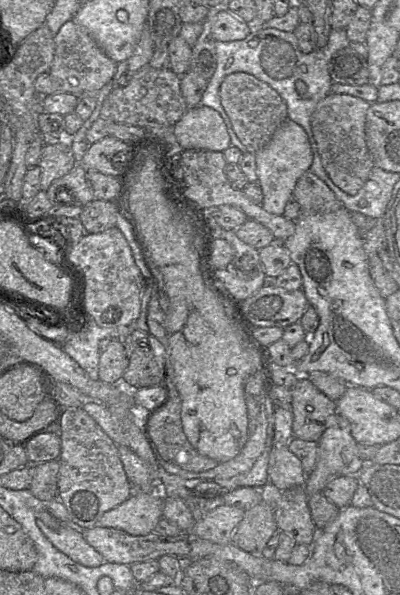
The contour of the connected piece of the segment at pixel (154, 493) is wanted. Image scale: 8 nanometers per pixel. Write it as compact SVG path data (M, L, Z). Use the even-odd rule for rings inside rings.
M157 489L133 491L127 500L104 513L96 526L119 529L133 536L147 535L163 517L163 499Z

